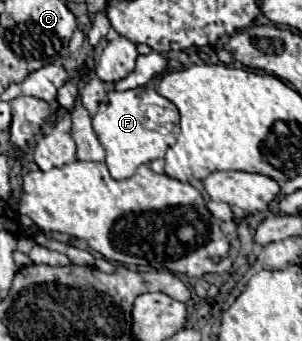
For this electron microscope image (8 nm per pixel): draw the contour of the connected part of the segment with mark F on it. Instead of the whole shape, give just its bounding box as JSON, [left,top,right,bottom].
[93,86,179,180]

